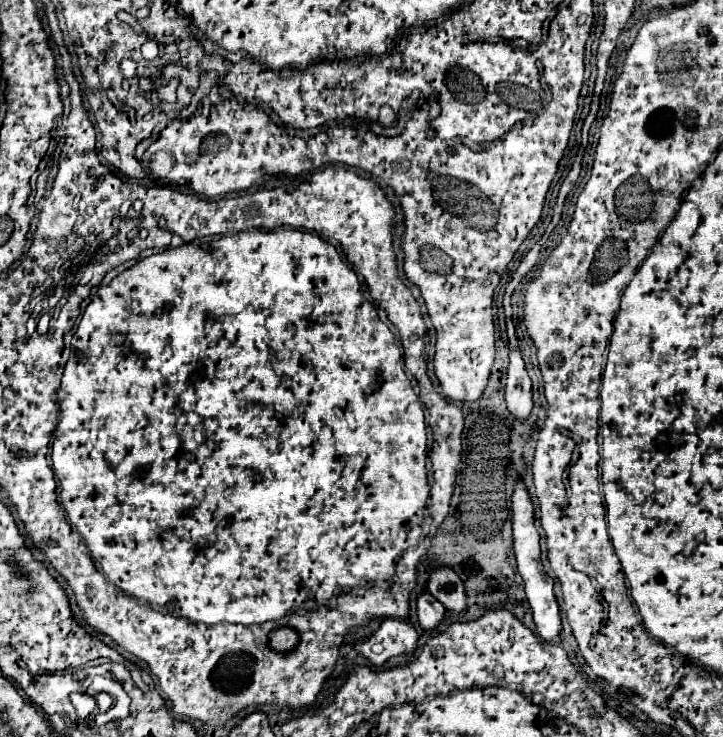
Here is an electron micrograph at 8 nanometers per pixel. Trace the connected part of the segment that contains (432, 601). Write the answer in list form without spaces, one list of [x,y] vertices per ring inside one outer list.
[[[424,592],[418,598],[418,622],[420,622],[422,630],[438,628],[438,624],[444,620],[444,616],[446,616],[446,608],[430,592]]]

